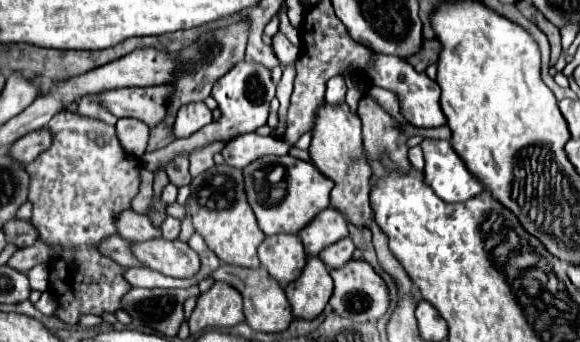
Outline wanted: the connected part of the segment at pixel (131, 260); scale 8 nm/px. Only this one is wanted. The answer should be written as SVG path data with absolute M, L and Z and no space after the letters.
M118 234L108 236L106 240L102 240L100 246L98 246L98 250L104 256L112 258L114 262L118 262L120 266L124 266L124 268L128 268L128 266L140 266L140 262L130 252L130 244L126 240L122 240Z

